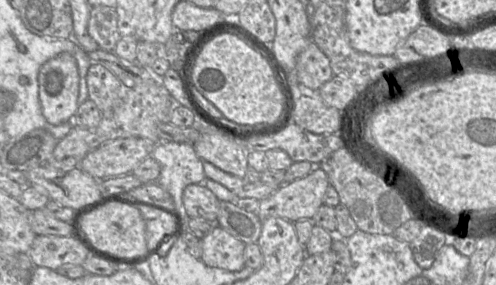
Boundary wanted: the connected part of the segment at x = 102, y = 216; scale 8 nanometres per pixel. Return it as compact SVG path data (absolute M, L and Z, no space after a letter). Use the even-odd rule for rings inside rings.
M120 202L106 203L79 216L73 229L90 249L107 256L133 257L147 249L146 222L138 207Z

